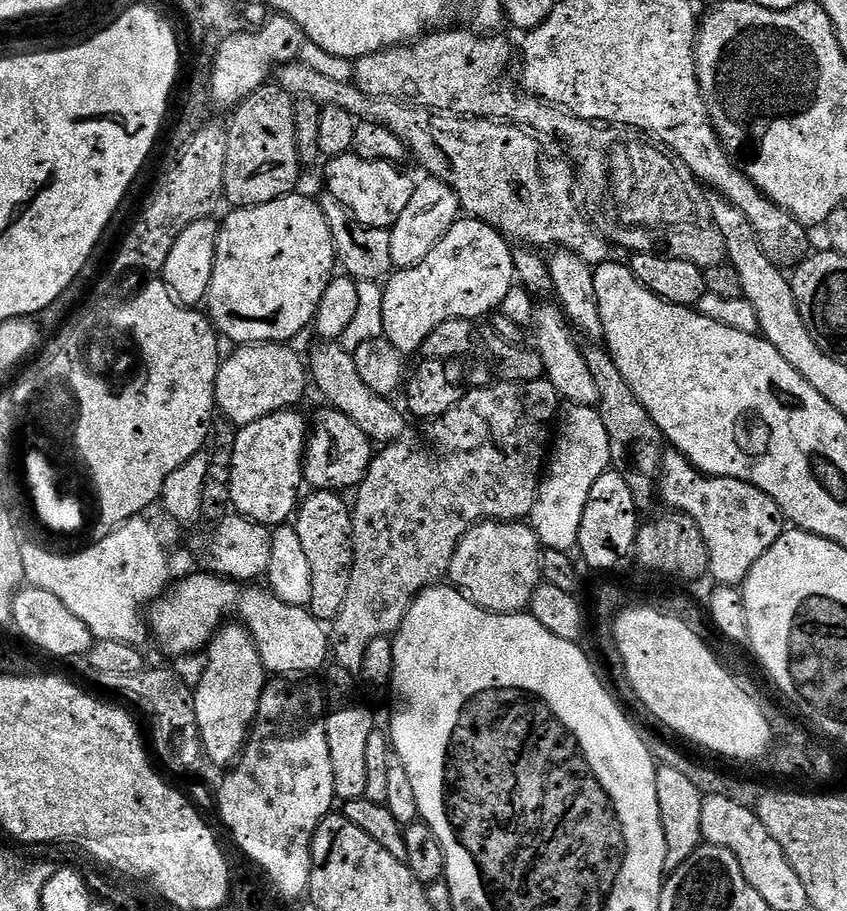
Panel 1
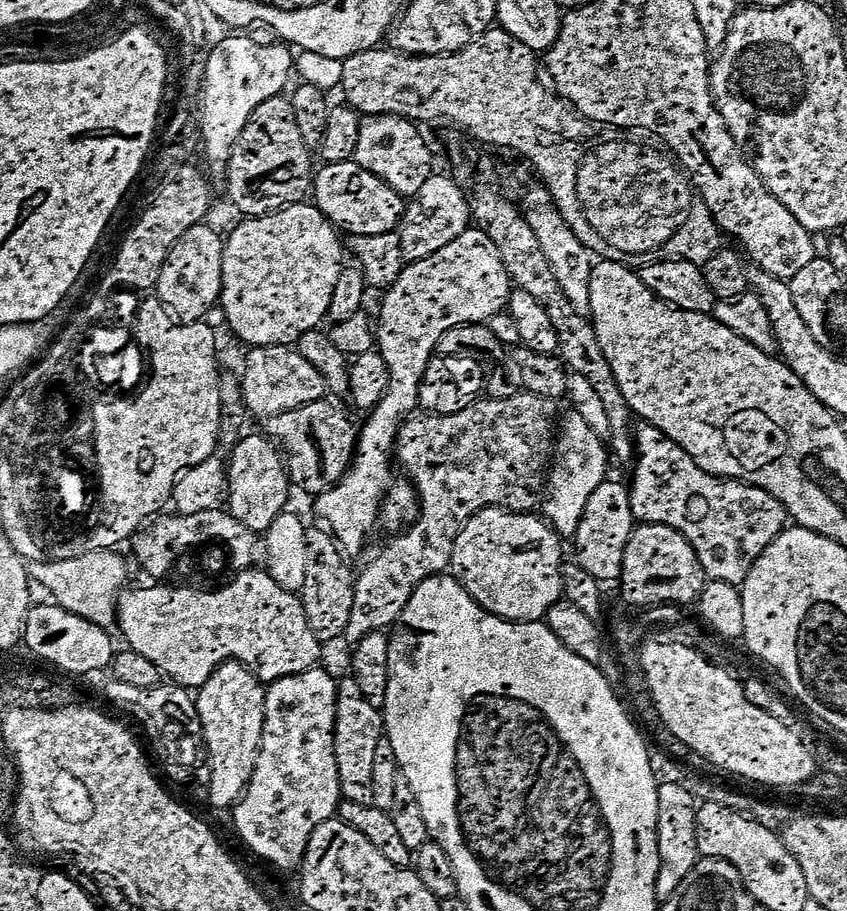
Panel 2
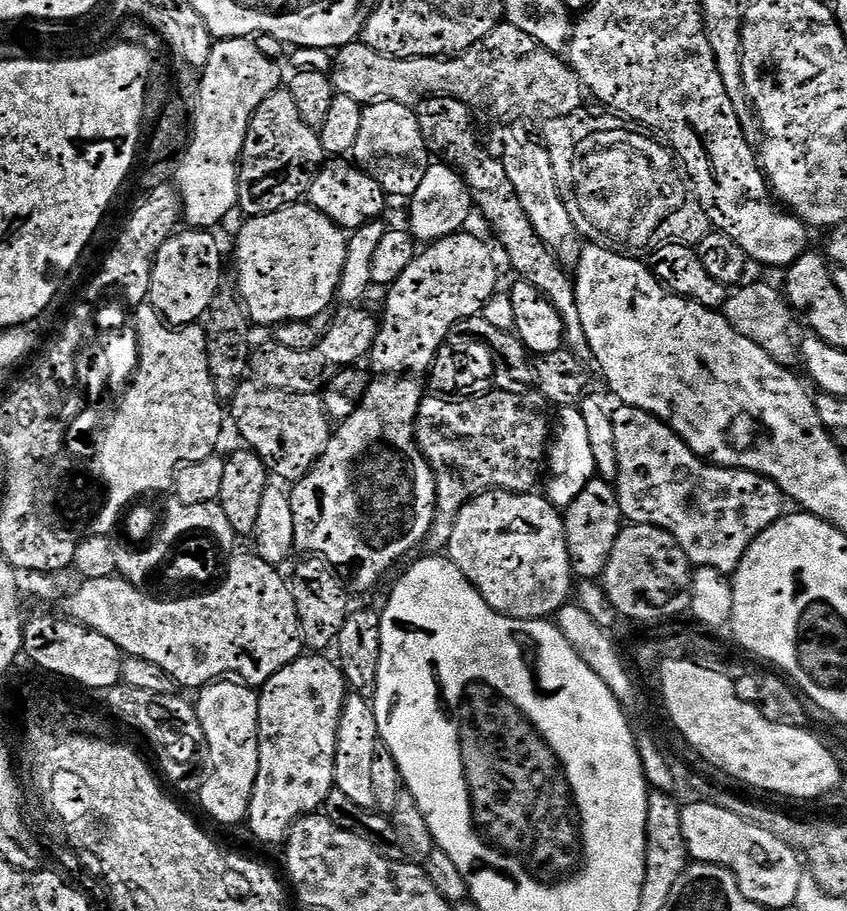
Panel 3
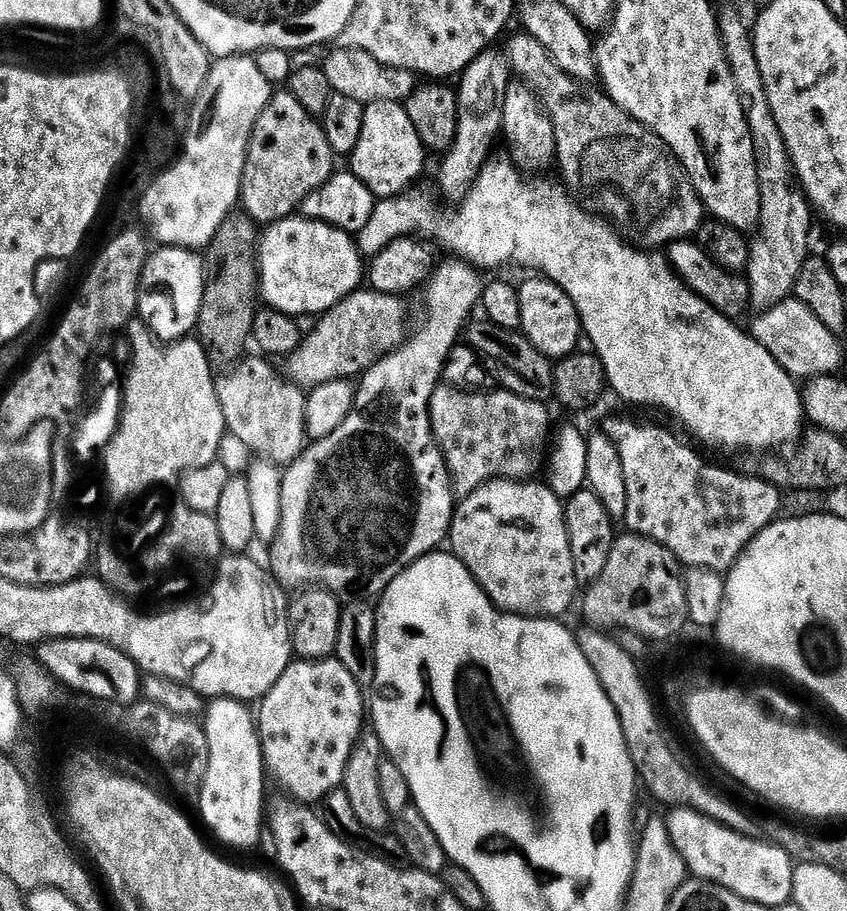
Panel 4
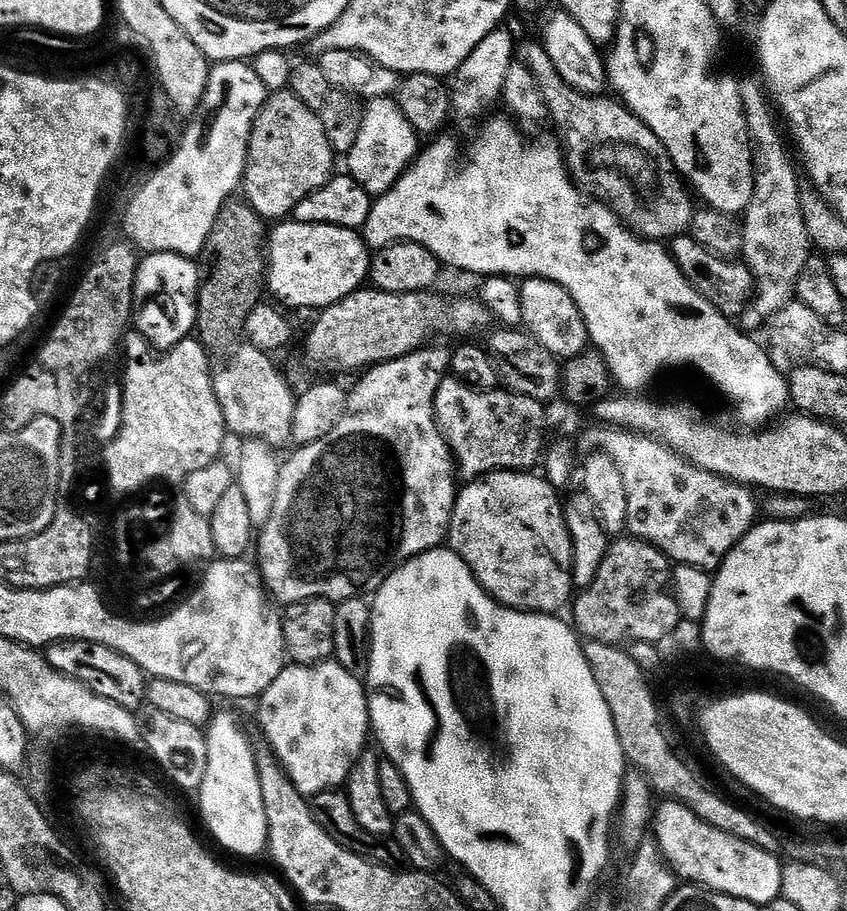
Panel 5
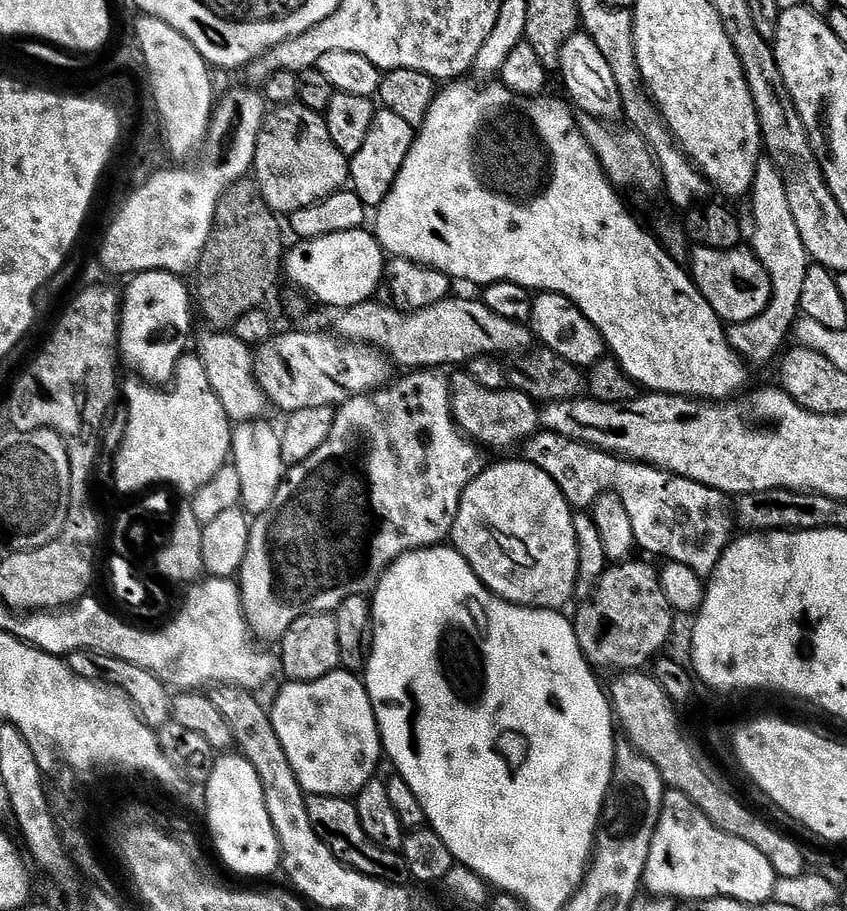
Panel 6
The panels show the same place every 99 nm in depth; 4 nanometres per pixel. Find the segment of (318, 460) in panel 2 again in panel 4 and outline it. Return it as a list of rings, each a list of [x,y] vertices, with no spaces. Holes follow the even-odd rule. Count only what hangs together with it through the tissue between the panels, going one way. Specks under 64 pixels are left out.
[[[245,358],[231,372],[216,380],[224,427],[250,451],[257,452],[255,455],[259,459],[287,466],[304,453],[310,440],[306,428],[306,392],[279,371],[276,373],[267,359],[259,359]]]

